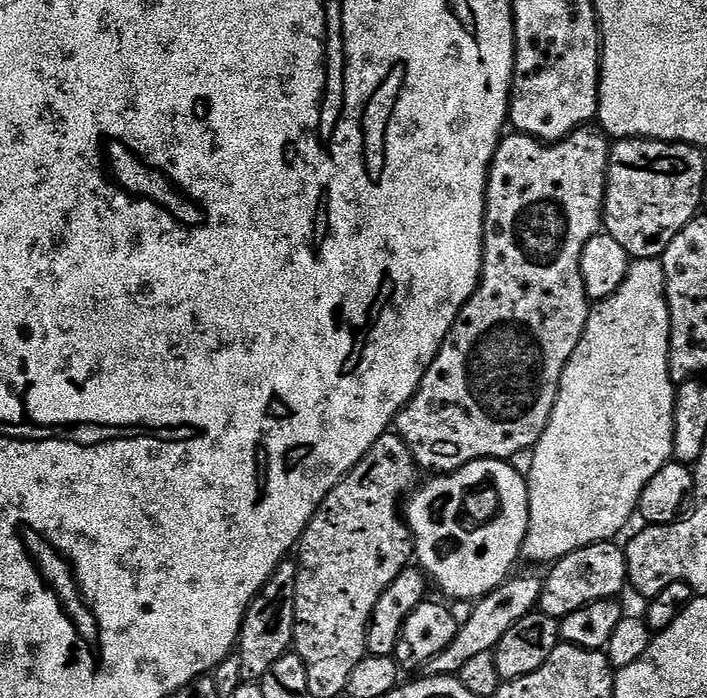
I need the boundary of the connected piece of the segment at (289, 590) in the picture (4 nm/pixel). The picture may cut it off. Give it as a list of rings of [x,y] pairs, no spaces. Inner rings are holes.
[[[285,562],[276,567],[276,573],[262,586],[262,590],[250,602],[244,625],[240,627],[238,655],[242,662],[242,674],[252,682],[261,676],[290,651],[296,634],[296,570],[297,565]]]

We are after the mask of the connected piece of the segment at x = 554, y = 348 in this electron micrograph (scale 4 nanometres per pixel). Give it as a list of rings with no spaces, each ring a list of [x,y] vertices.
[[[592,126],[579,128],[577,132],[571,132],[565,140],[555,142],[541,142],[523,134],[511,135],[505,135],[501,139],[492,159],[492,167],[488,169],[488,193],[484,211],[484,269],[480,271],[480,285],[476,287],[476,293],[460,307],[460,313],[456,315],[456,320],[446,334],[438,354],[431,357],[412,400],[397,413],[394,421],[396,435],[404,439],[404,444],[412,451],[417,465],[421,469],[436,468],[432,470],[440,474],[451,474],[475,460],[509,461],[518,450],[535,448],[550,422],[566,362],[574,354],[588,321],[590,301],[584,293],[584,283],[580,277],[580,259],[582,250],[586,250],[586,242],[597,236],[602,228],[604,191],[608,185],[609,137]]]

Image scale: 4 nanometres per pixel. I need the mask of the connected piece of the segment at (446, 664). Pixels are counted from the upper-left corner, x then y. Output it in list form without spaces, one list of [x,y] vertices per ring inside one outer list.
[[[516,574],[496,587],[490,595],[481,596],[479,600],[475,601],[470,614],[470,622],[461,624],[460,633],[456,635],[454,642],[450,642],[450,646],[446,646],[446,650],[442,650],[442,654],[438,654],[426,665],[427,671],[433,676],[458,674],[462,670],[462,666],[466,666],[466,662],[470,662],[470,658],[492,652],[498,646],[498,642],[502,642],[506,630],[510,630],[510,626],[514,626],[514,622],[529,616],[539,605],[543,585],[544,581],[539,575],[536,577]]]

